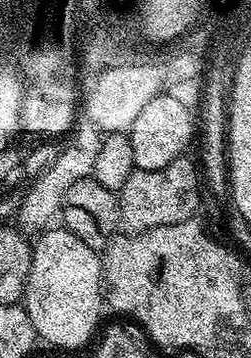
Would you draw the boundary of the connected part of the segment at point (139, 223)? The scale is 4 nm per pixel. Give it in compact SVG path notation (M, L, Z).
M187 154L178 156L173 162L169 162L169 166L161 166L161 170L141 170L140 168L136 168L133 174L129 174L129 182L125 182L125 186L117 194L119 201L119 218L124 225L127 223L128 226L131 227L128 229L134 230L135 232L144 232L145 230L156 228L157 226L173 226L177 222L185 222L196 215L195 211L199 208L199 180L201 184L201 172L197 167L196 161L194 164L189 157L190 155Z

